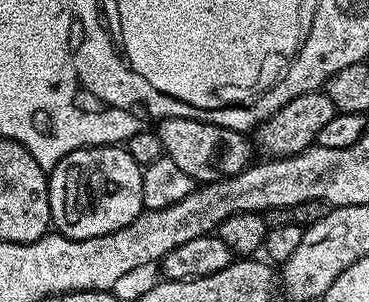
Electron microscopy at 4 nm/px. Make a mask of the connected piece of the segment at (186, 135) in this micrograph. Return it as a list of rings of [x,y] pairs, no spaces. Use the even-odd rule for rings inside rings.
[[[168,118],[157,121],[156,131],[165,156],[172,158],[172,162],[176,162],[176,166],[180,166],[180,170],[184,170],[184,174],[191,176],[195,182],[211,184],[213,180],[240,174],[252,163],[251,141],[235,128],[216,126],[192,118]]]

